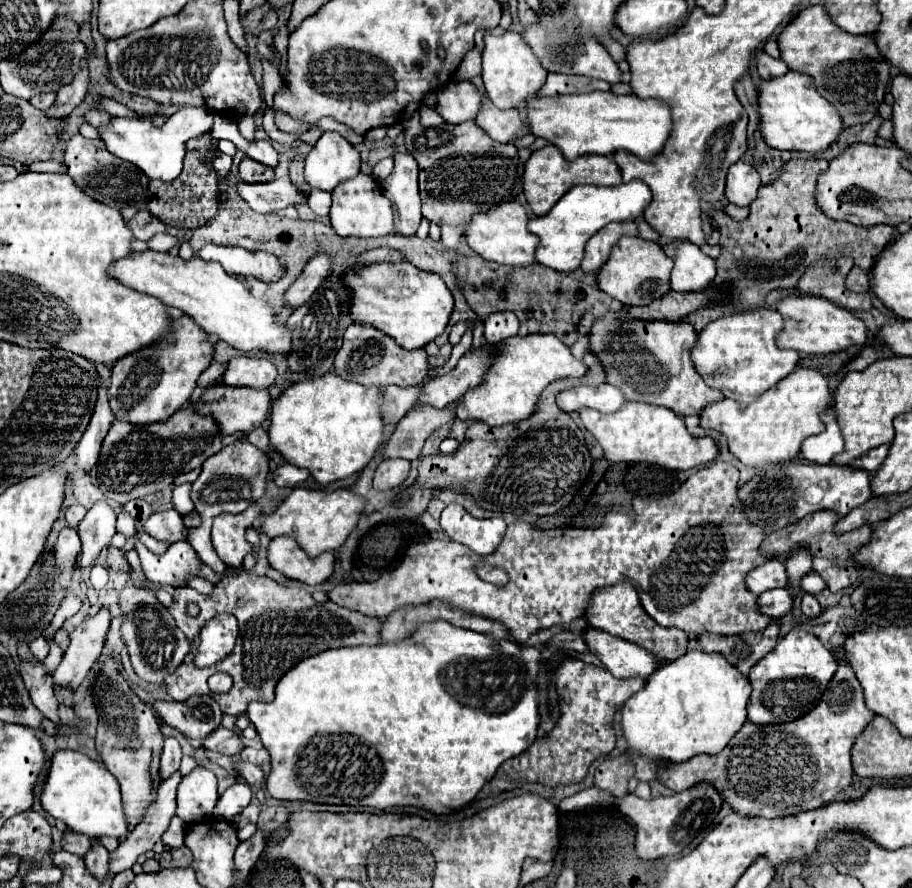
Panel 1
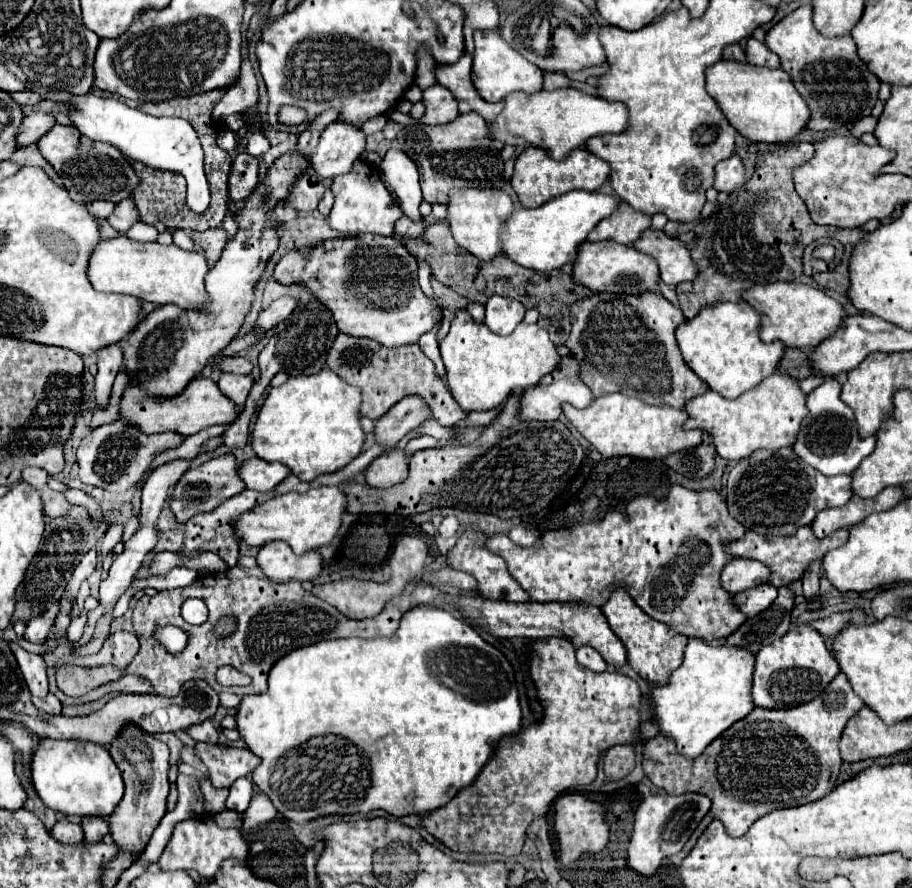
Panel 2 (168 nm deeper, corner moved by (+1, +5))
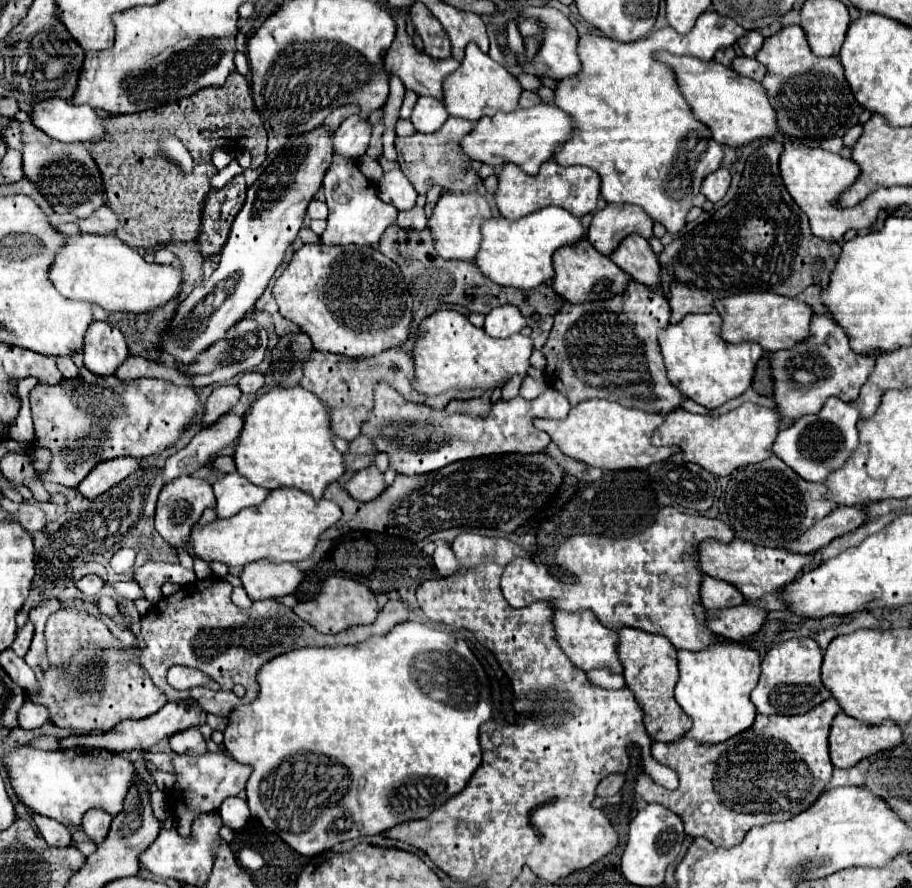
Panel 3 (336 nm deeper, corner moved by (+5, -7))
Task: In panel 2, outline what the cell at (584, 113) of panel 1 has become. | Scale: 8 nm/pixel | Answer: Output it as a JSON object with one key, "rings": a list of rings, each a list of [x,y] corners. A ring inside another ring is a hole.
{"rings":[[[555,89],[555,91],[537,91],[533,95],[527,95],[527,93],[509,93],[505,99],[503,99],[505,107],[503,107],[503,113],[499,113],[495,117],[493,123],[489,123],[489,135],[491,139],[497,139],[501,143],[507,143],[507,137],[517,137],[519,141],[531,145],[531,147],[539,147],[543,149],[549,157],[553,159],[563,159],[565,155],[569,155],[573,149],[577,147],[583,147],[583,143],[589,139],[589,137],[595,137],[595,135],[601,135],[601,133],[621,133],[625,127],[627,127],[627,109],[623,103],[607,103],[599,97],[593,97],[593,95],[585,95],[577,89]]]}

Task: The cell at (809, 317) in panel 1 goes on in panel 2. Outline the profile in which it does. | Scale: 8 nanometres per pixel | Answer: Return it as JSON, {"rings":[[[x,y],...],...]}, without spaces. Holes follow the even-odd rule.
{"rings":[[[775,281],[769,285],[753,285],[751,289],[745,289],[741,297],[761,315],[759,337],[763,339],[763,343],[771,343],[777,339],[787,347],[805,347],[805,351],[809,351],[811,347],[819,345],[827,335],[835,333],[845,317],[843,307],[833,297],[805,283]]]}

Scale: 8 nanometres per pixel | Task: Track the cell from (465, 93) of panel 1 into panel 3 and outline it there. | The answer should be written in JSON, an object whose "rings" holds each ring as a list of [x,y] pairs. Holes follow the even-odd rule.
{"rings":[[[419,97],[411,115],[411,121],[419,133],[435,133],[443,127],[449,113],[443,101],[435,97]]]}

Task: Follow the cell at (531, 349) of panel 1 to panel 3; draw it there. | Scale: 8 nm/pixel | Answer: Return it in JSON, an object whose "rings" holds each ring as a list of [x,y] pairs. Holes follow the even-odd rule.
{"rings":[[[437,311],[421,323],[423,337],[417,341],[413,349],[415,359],[415,381],[413,387],[423,397],[439,397],[445,391],[467,391],[479,389],[481,395],[493,395],[503,383],[513,377],[527,377],[527,369],[531,367],[531,351],[533,341],[521,333],[509,339],[493,339],[487,337],[481,327],[475,327],[467,321],[465,315],[457,311]]]}

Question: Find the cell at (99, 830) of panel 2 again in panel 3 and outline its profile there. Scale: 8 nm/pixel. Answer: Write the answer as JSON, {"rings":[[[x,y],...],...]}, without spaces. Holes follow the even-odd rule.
{"rings":[[[91,809],[91,811],[85,813],[83,823],[81,823],[81,829],[85,831],[85,835],[87,835],[93,843],[101,845],[101,843],[105,841],[107,833],[109,833],[111,821],[113,821],[113,817],[111,817],[109,813],[105,813],[105,811],[101,811],[101,809]]]}

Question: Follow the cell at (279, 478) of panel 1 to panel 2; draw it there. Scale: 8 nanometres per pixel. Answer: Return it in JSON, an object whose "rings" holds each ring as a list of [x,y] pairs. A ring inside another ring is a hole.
{"rings":[[[249,457],[239,465],[239,477],[245,483],[247,489],[267,493],[269,489],[275,489],[285,477],[289,475],[289,469],[279,463],[267,463],[259,457]]]}

